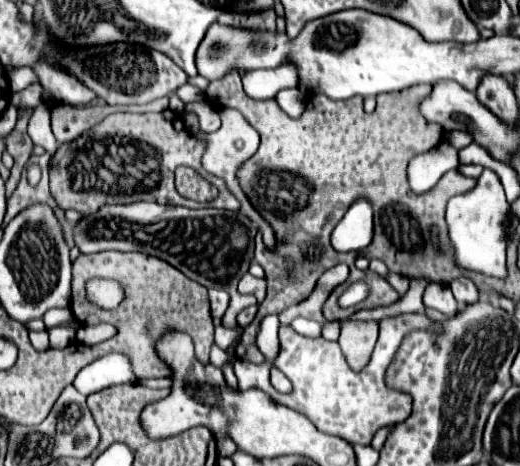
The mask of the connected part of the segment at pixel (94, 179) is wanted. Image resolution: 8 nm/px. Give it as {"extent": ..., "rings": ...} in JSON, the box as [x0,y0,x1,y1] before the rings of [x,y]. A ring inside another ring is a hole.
{"extent":[49,110,237,216],"rings":[[[163,110],[155,114],[109,114],[105,120],[83,132],[79,138],[57,148],[49,170],[51,194],[61,208],[73,208],[83,216],[95,214],[105,204],[131,202],[159,202],[187,208],[201,208],[203,204],[199,202],[209,202],[205,206],[235,210],[237,202],[227,192],[223,180],[207,176],[207,172],[203,172],[201,154],[203,144],[199,140],[193,140],[189,130],[183,126],[181,116],[173,110]],[[105,160],[113,160],[119,164],[105,166]],[[195,170],[213,186],[205,182]],[[195,194],[199,202],[191,202],[195,200]]]}

